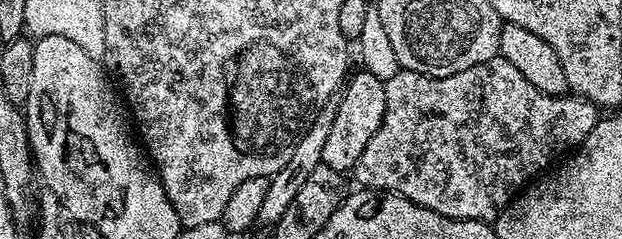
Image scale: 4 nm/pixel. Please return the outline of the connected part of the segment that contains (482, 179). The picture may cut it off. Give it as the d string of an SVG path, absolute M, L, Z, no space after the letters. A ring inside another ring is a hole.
M499 55L492 61L475 65L466 71L458 71L449 77L427 77L421 73L401 71L384 82L384 90L386 91L386 115L382 119L382 127L378 127L378 131L374 131L374 139L370 139L370 143L366 143L366 151L362 151L362 156L358 159L354 170L357 181L355 184L366 189L381 189L384 193L397 193L430 211L438 211L438 215L446 215L450 219L495 222L496 216L533 178L543 174L553 162L563 158L569 151L575 150L577 145L581 145L586 139L586 135L590 135L590 131L594 131L598 120L598 107L592 101L579 95L561 95L559 97L546 95L542 91L538 91L538 87L534 87L534 83L530 83L530 79L526 79L526 75L522 75L522 71L518 71L518 67L506 63Z

